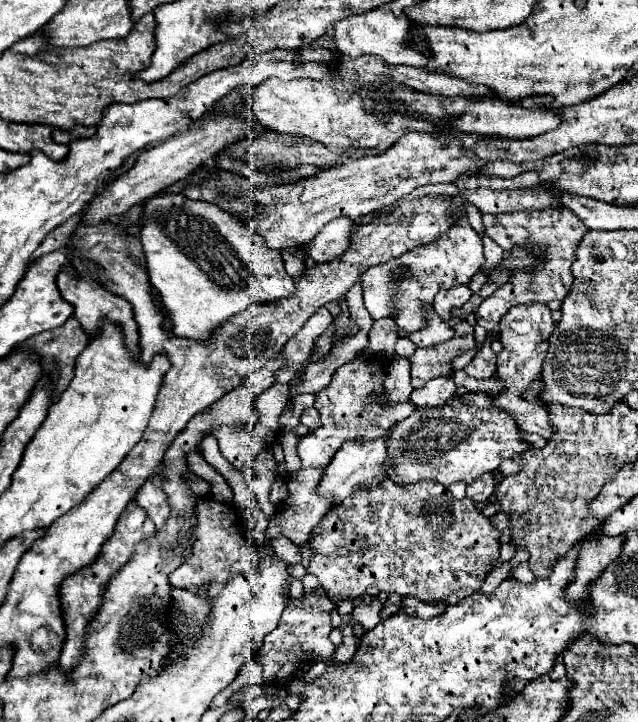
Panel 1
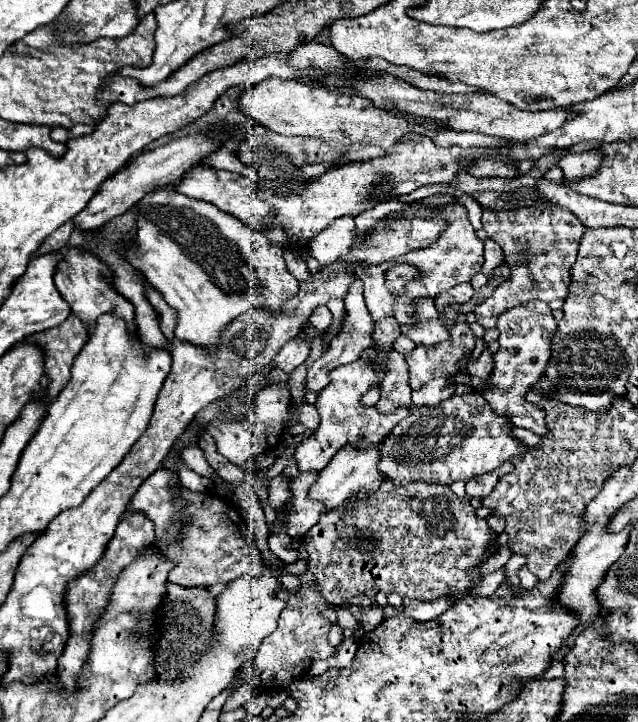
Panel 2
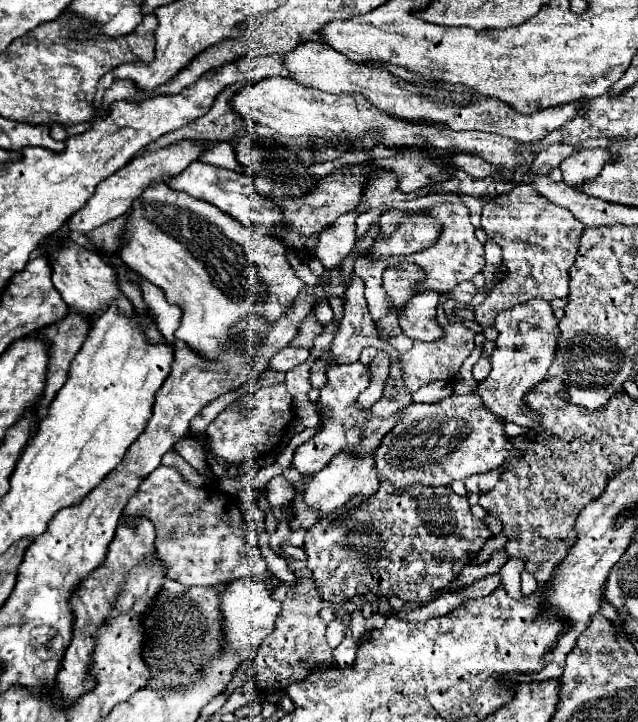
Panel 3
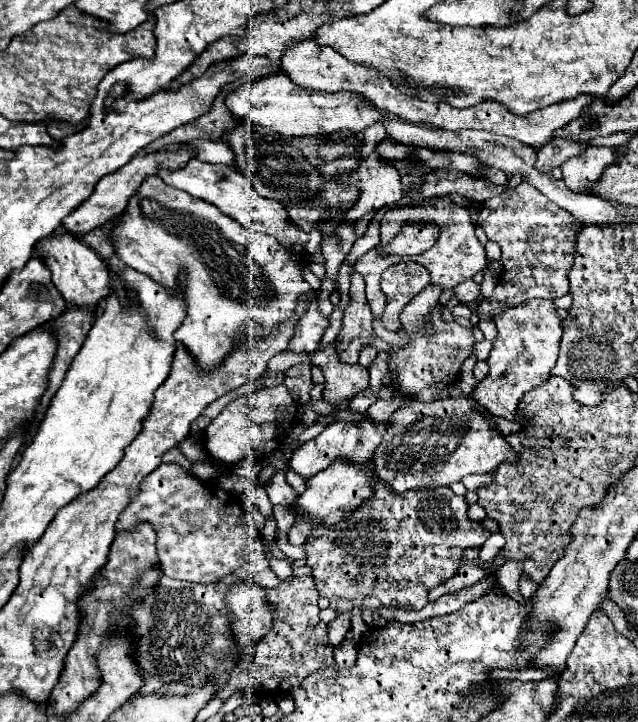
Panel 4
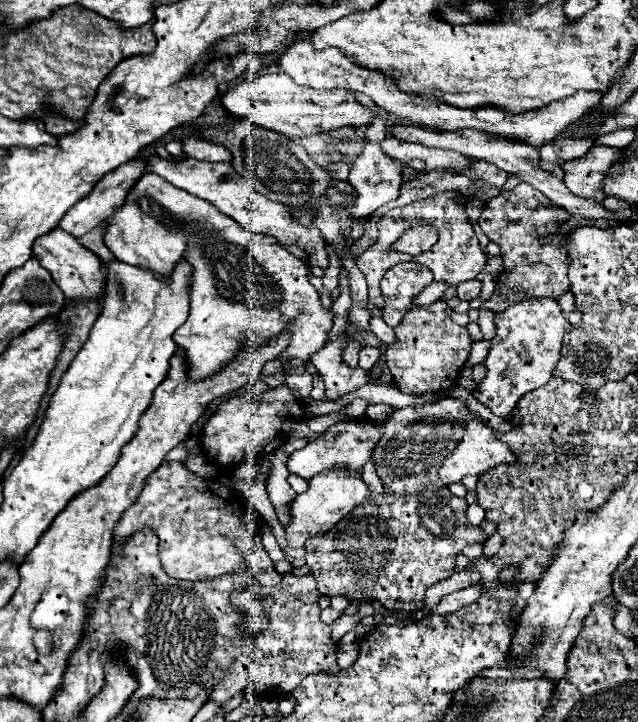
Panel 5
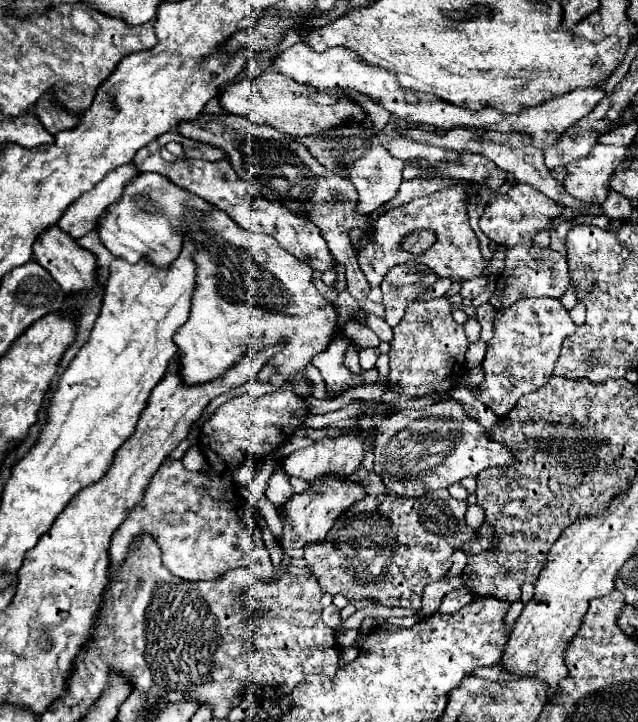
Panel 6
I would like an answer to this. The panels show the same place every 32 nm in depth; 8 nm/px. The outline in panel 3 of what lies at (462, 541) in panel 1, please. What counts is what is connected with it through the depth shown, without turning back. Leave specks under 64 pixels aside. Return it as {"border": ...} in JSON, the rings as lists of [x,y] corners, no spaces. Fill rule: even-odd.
{"border":[[[382,482],[380,488],[376,490],[376,494],[372,494],[370,498],[366,498],[360,506],[356,506],[356,508],[348,510],[346,514],[342,514],[338,520],[320,518],[320,520],[316,522],[316,526],[312,526],[312,528],[308,530],[306,540],[304,540],[304,550],[306,550],[306,556],[308,556],[308,560],[306,560],[306,562],[308,562],[308,568],[310,568],[312,574],[314,574],[312,580],[314,580],[316,588],[318,588],[318,592],[320,592],[320,596],[322,596],[324,600],[330,600],[330,602],[344,602],[346,598],[352,600],[352,598],[366,596],[368,590],[370,590],[370,592],[372,592],[374,596],[378,596],[378,598],[390,600],[392,596],[398,596],[402,602],[418,602],[420,606],[424,606],[424,604],[428,604],[428,602],[434,598],[434,592],[436,592],[436,590],[446,588],[454,578],[458,578],[460,568],[470,562],[470,556],[468,556],[468,554],[470,554],[470,552],[480,552],[482,546],[484,546],[484,542],[486,542],[490,536],[492,536],[492,534],[490,534],[490,530],[486,528],[486,524],[484,524],[482,520],[474,520],[474,516],[470,514],[470,504],[468,504],[466,496],[454,494],[454,492],[450,490],[450,486],[436,486],[436,488],[414,486],[414,488],[406,488],[404,492],[398,492],[398,490],[392,488],[392,484]],[[352,532],[364,532],[362,536],[368,536],[368,532],[372,532],[372,536],[370,536],[370,538],[348,538],[348,534],[352,534]]]}

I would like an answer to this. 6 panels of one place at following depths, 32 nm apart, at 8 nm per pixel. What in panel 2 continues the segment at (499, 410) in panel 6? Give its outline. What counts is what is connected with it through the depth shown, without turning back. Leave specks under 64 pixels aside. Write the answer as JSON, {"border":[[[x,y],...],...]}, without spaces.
{"border":[[[534,300],[524,306],[514,306],[508,312],[498,316],[496,328],[500,330],[500,350],[494,352],[494,370],[480,390],[486,404],[500,416],[506,416],[514,426],[528,428],[532,432],[546,434],[544,426],[544,412],[536,406],[532,408],[530,402],[526,402],[526,392],[546,376],[548,362],[552,358],[552,336],[556,334],[558,322],[552,316],[552,310],[548,302]]]}

